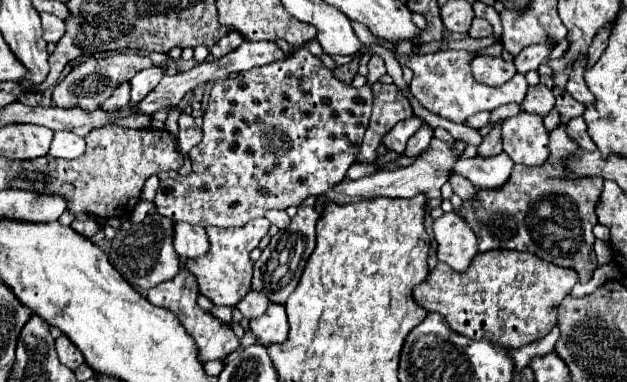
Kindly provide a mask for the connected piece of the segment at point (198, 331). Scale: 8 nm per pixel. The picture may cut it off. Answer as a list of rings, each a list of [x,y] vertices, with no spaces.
[[[187,269],[179,271],[173,279],[163,281],[163,285],[157,285],[155,289],[147,291],[147,301],[151,301],[151,305],[157,307],[165,307],[171,313],[177,315],[179,323],[185,327],[185,331],[195,339],[197,345],[197,355],[199,361],[213,361],[213,359],[225,359],[229,353],[233,353],[239,347],[239,339],[237,335],[231,331],[231,327],[227,323],[221,323],[219,319],[215,319],[211,313],[203,311],[197,303],[197,285],[195,285],[195,277],[191,277],[191,273],[187,273]]]

